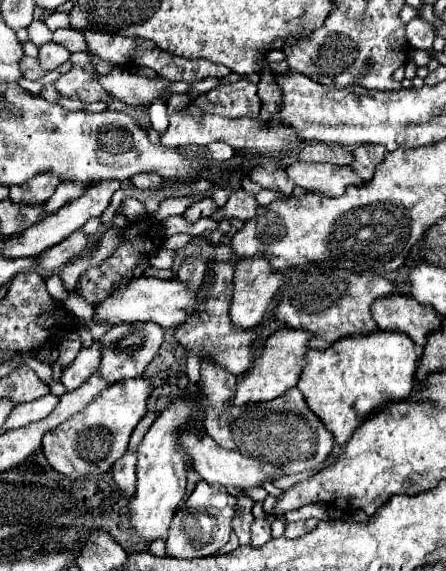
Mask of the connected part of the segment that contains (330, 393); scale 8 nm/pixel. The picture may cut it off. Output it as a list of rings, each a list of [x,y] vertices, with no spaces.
[[[377,331],[363,337],[351,337],[337,341],[331,349],[313,351],[307,355],[307,369],[303,369],[303,377],[299,379],[299,391],[303,393],[309,409],[321,419],[321,423],[333,433],[335,445],[345,447],[351,439],[353,431],[373,413],[383,409],[389,403],[405,401],[415,387],[415,369],[417,369],[417,353],[413,341],[399,331]]]

